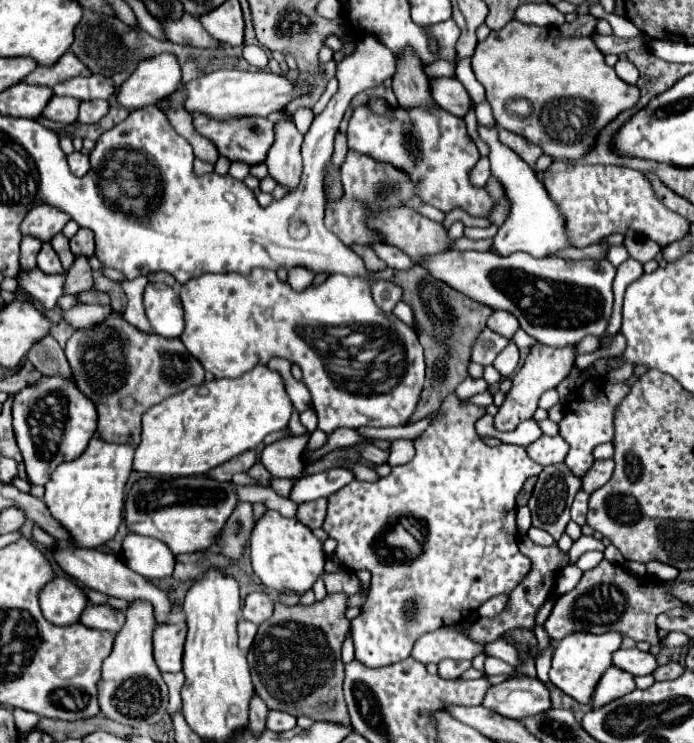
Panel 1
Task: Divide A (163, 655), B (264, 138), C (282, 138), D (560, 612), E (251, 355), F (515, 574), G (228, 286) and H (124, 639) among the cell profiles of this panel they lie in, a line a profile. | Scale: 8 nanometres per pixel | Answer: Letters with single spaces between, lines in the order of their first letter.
A
B
C
D
E G
F
H

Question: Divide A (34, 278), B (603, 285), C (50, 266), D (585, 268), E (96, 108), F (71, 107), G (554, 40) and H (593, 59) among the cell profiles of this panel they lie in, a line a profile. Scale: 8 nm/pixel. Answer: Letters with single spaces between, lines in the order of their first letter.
A
B D
C
E
F
G H

